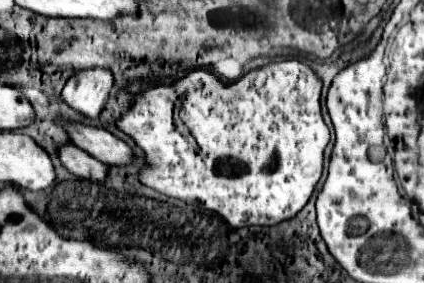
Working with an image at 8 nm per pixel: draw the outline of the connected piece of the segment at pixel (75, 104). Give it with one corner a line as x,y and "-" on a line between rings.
87,69
75,73
63,87
61,95
63,101
83,117
99,119
107,105
111,87
113,75
107,69

